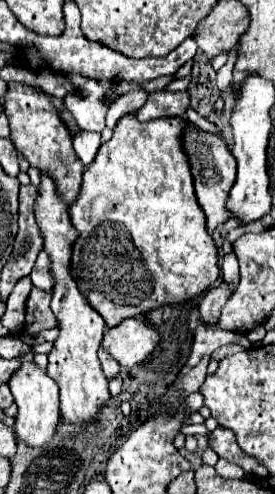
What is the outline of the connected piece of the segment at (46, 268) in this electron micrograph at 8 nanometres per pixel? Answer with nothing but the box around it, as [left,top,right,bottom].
[30,250,54,290]

